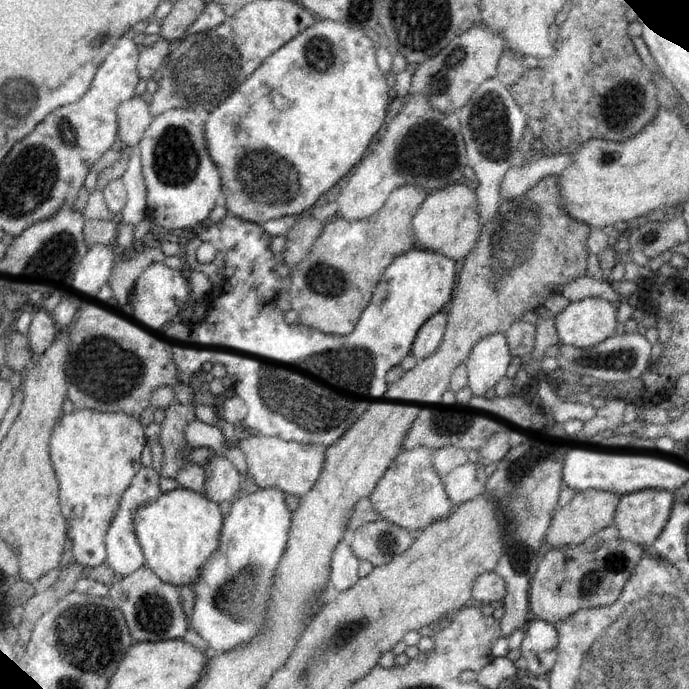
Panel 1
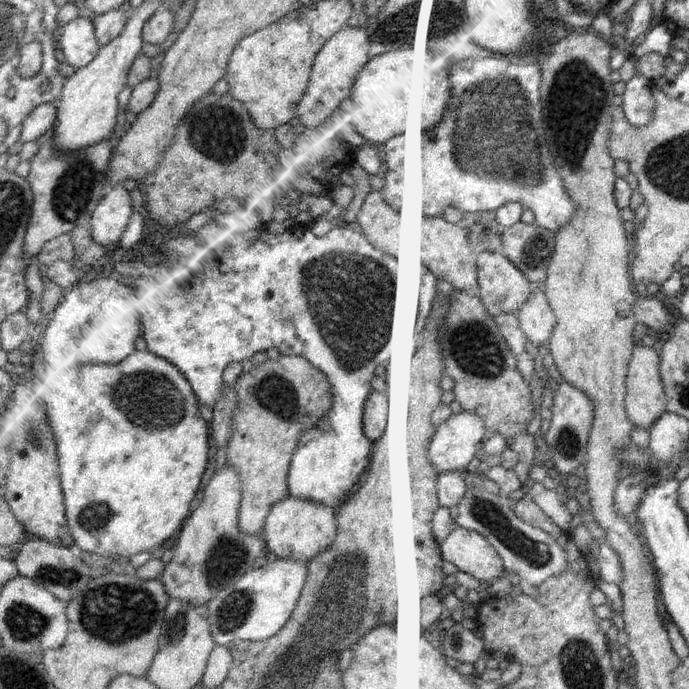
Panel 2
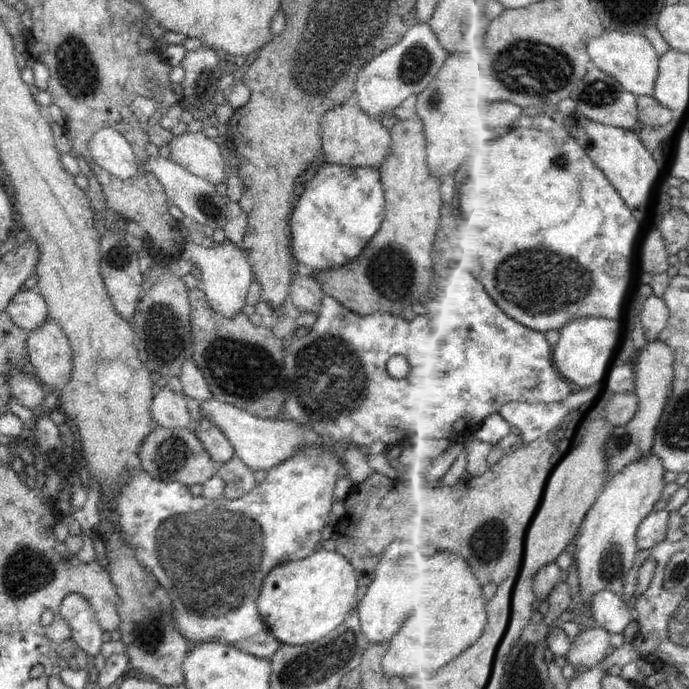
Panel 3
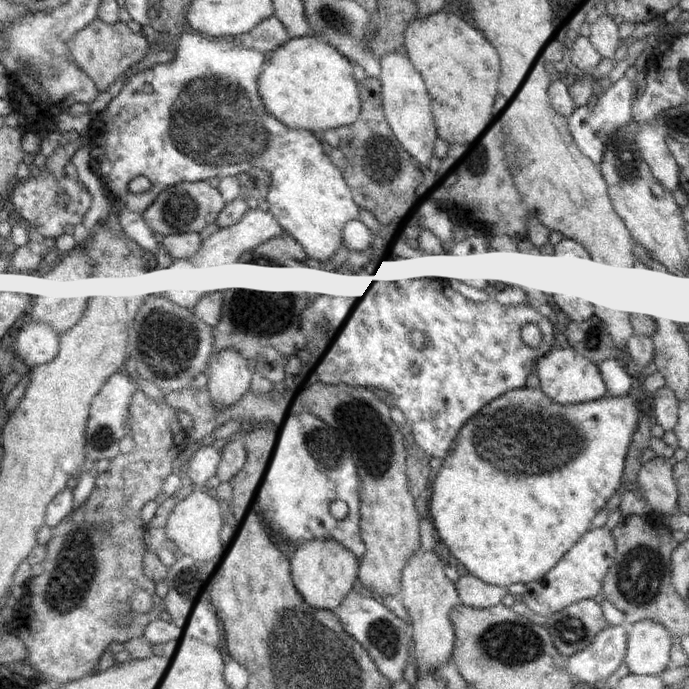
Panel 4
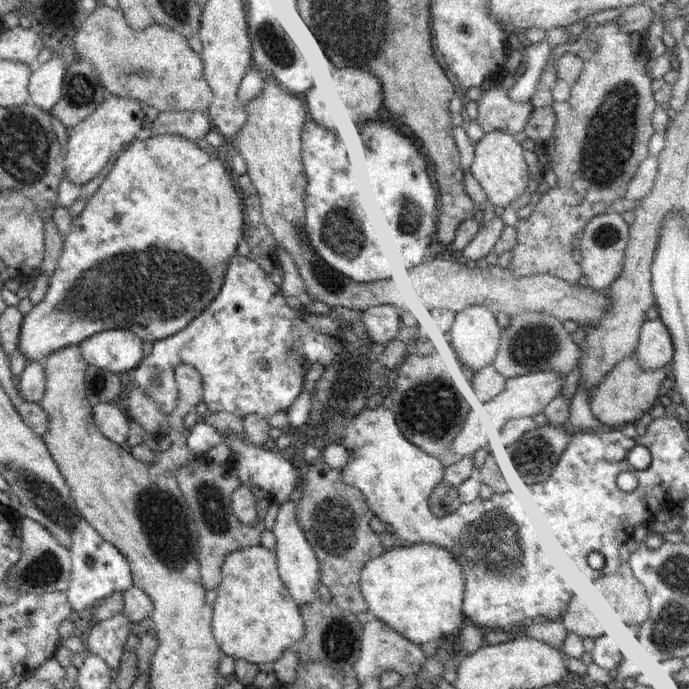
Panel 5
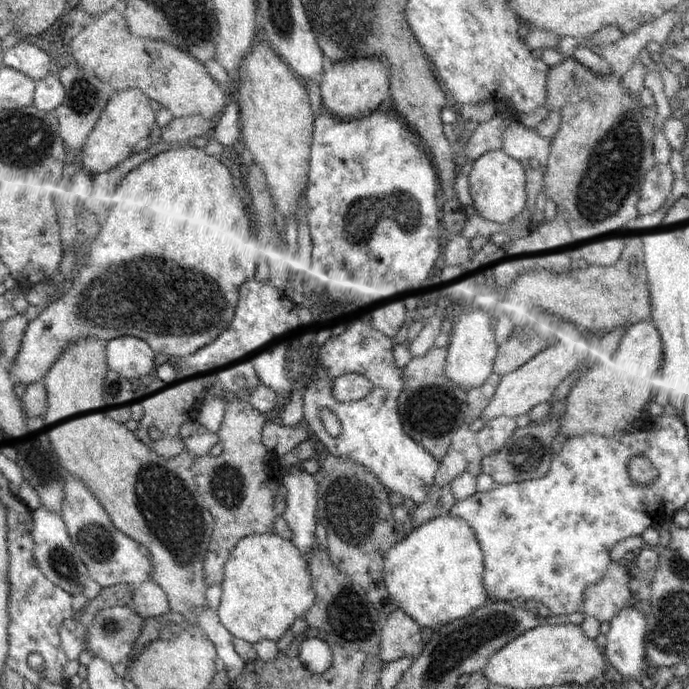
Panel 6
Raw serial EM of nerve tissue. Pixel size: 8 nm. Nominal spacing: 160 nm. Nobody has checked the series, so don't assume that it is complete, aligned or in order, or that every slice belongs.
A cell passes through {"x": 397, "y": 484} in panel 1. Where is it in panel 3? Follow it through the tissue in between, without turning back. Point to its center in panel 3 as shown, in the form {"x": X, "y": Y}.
{"x": 218, "y": 449}

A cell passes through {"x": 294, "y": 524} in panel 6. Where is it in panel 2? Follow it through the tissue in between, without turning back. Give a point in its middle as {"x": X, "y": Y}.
{"x": 337, "y": 65}

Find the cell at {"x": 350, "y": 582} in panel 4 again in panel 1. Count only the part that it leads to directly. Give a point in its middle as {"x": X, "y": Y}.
{"x": 447, "y": 223}

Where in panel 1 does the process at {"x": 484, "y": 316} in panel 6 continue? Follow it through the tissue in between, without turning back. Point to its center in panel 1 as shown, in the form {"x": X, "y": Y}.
{"x": 490, "y": 360}

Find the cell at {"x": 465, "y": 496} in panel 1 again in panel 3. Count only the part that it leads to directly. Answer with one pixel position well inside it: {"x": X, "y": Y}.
{"x": 168, "y": 411}

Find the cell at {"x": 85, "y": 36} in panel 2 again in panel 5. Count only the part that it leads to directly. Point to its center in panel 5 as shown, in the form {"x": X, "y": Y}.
{"x": 98, "y": 570}

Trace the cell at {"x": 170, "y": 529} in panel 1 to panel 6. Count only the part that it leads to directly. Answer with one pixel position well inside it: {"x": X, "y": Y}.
{"x": 438, "y": 575}

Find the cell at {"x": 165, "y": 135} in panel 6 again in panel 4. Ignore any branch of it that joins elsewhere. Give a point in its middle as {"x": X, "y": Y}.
{"x": 474, "y": 592}

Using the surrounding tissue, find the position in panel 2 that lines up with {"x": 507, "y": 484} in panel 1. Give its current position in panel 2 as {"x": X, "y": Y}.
{"x": 569, "y": 371}

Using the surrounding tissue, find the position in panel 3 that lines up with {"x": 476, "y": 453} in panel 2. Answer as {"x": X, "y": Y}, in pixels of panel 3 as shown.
{"x": 210, "y": 252}

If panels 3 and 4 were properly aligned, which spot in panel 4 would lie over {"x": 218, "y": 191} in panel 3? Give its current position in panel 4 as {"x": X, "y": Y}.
{"x": 213, "y": 497}

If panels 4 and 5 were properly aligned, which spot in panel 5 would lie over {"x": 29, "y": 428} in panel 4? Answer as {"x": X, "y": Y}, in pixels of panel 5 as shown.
{"x": 665, "y": 245}

